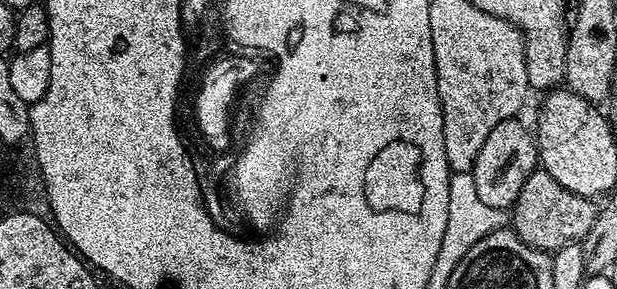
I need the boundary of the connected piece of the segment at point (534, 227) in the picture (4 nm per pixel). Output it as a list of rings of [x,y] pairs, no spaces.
[[[535,171],[524,179],[524,187],[520,187],[520,195],[514,200],[512,228],[528,247],[553,251],[573,241],[581,242],[588,231],[592,231],[598,210],[599,206],[591,198],[576,195],[560,187],[560,183],[547,177],[545,172]]]

